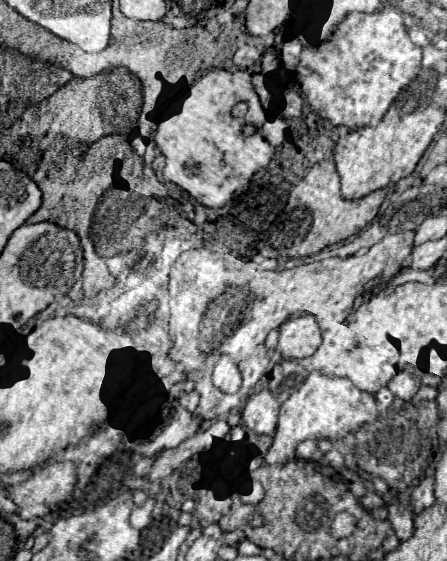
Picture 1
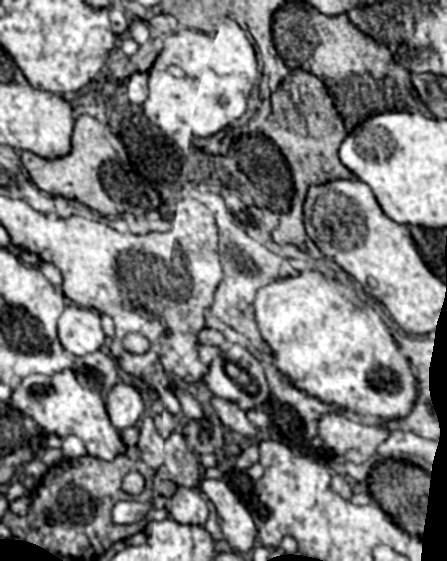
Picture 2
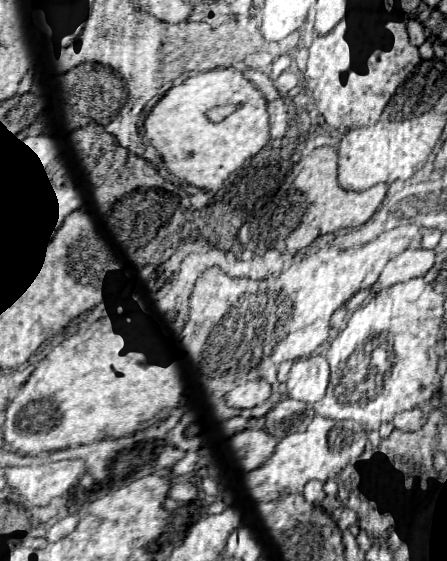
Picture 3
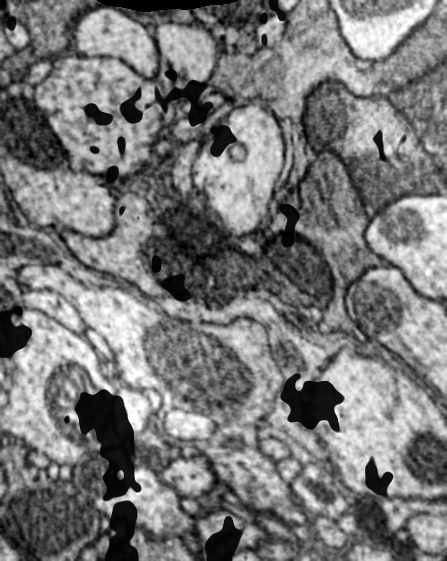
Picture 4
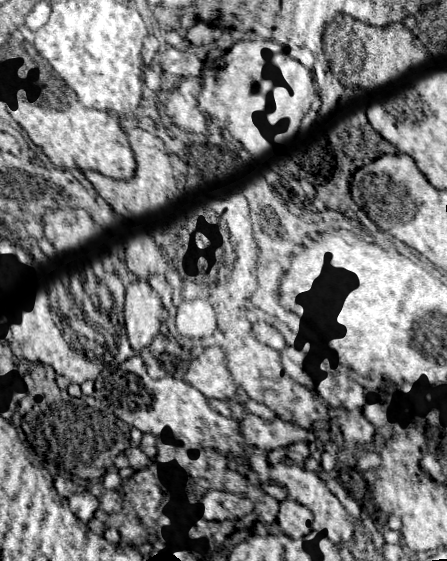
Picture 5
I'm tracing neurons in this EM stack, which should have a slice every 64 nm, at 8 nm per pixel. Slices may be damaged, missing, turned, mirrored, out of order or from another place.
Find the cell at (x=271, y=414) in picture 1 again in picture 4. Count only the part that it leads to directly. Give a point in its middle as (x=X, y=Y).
(x=189, y=475)

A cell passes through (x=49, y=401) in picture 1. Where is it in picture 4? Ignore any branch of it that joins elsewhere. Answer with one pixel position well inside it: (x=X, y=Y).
(x=381, y=433)

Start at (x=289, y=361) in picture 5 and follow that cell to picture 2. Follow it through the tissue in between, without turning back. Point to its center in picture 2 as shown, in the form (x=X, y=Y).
(x=206, y=353)

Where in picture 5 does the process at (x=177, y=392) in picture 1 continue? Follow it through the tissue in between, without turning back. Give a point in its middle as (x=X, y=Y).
(x=266, y=334)

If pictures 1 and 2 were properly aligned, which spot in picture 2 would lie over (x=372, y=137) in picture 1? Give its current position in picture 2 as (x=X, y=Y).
(x=36, y=100)

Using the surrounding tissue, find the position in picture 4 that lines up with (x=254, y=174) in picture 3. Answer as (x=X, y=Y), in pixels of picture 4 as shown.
(x=199, y=223)

